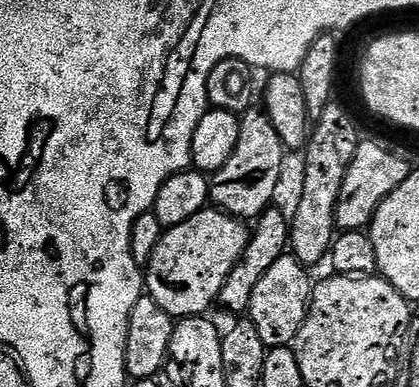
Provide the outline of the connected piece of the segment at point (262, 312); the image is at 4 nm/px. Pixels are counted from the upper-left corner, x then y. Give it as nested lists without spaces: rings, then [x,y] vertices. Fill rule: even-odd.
[[[286,253],[265,276],[260,279],[255,294],[251,296],[251,305],[247,312],[248,322],[259,329],[259,337],[263,337],[266,348],[288,347],[297,339],[299,329],[303,329],[303,321],[309,312],[309,302],[313,299],[314,280],[309,280],[310,272],[292,254]]]

